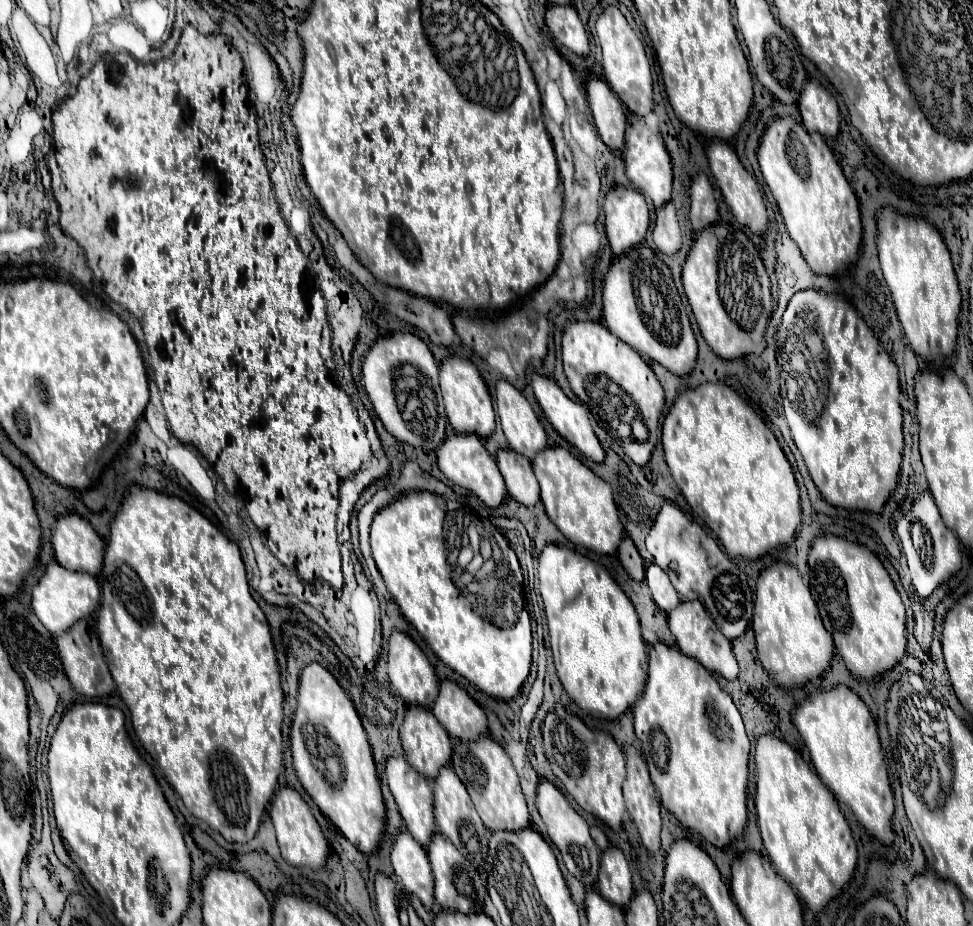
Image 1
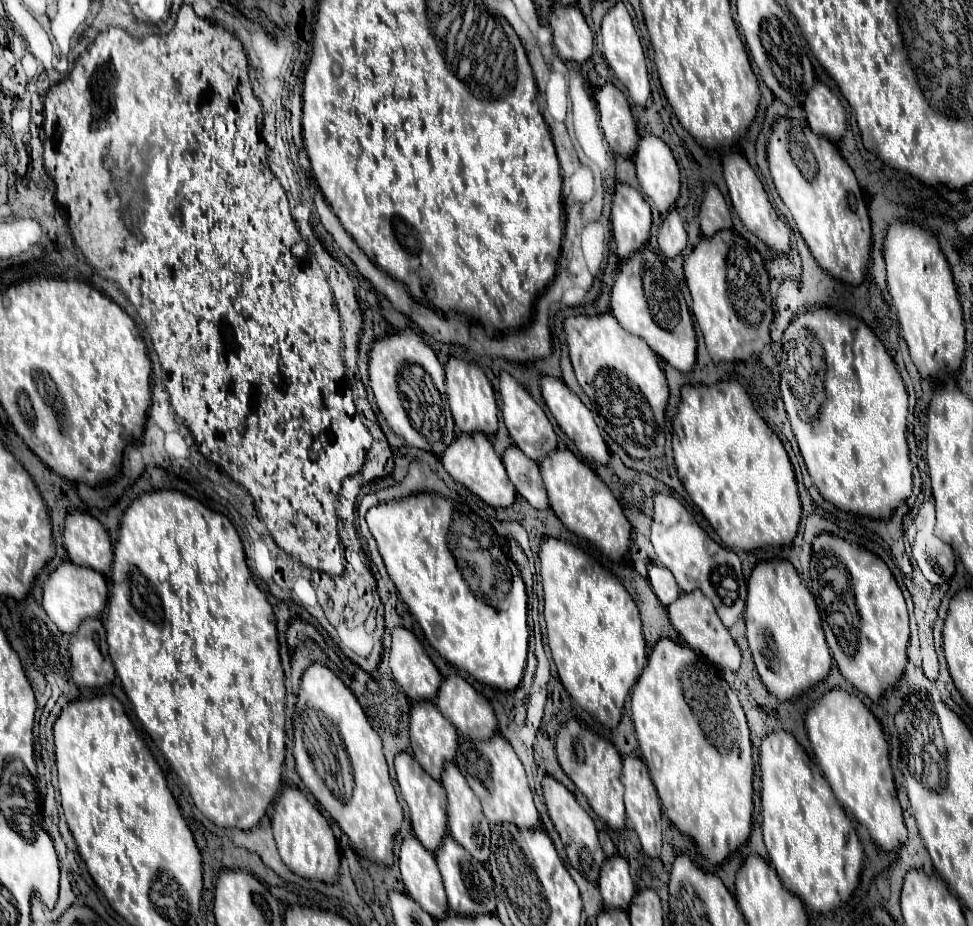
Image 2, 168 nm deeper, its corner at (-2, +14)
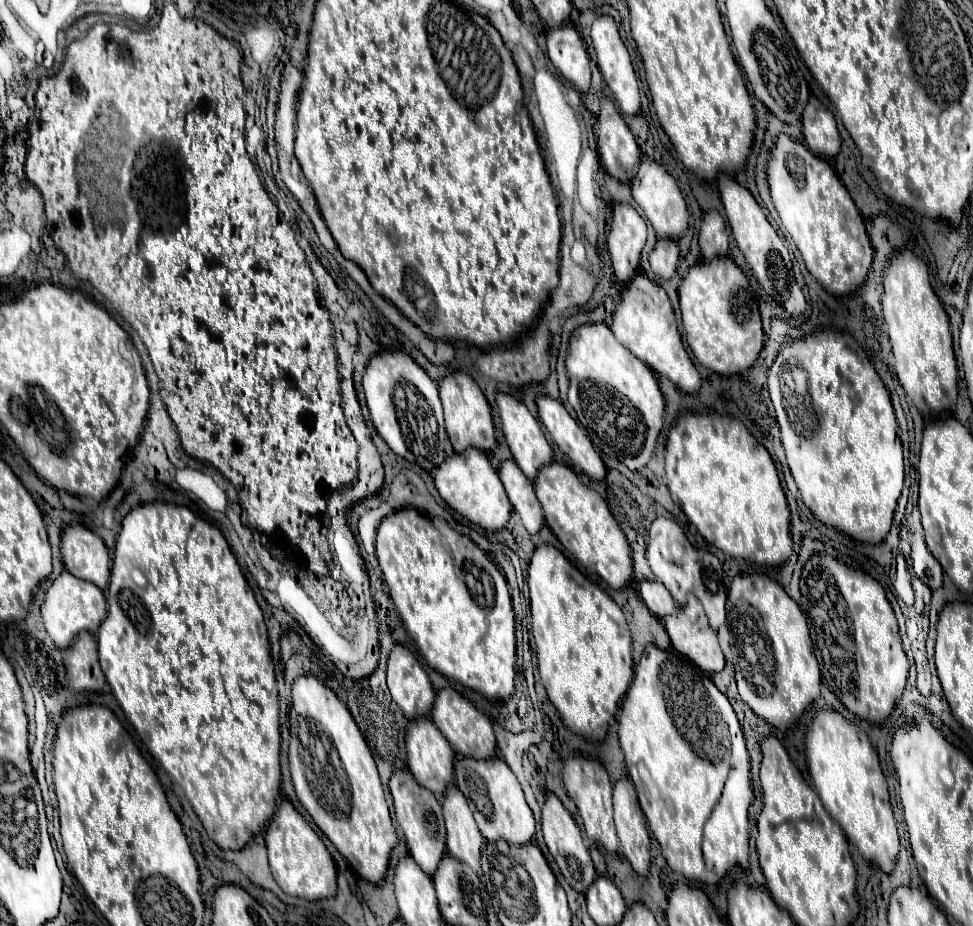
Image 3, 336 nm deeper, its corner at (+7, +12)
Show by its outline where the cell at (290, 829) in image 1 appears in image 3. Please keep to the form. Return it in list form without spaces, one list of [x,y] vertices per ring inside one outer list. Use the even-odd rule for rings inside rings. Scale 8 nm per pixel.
[[[283,800],[279,804],[269,826],[265,828],[265,844],[269,850],[271,874],[285,894],[311,902],[333,898],[337,894],[337,872],[331,854],[289,800]]]

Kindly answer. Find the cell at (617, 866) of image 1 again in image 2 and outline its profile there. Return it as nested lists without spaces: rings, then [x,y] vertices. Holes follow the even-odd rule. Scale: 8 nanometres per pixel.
[[[614,854],[604,860],[598,878],[598,888],[602,892],[602,900],[606,908],[628,910],[636,886],[628,870],[628,860],[624,856]]]

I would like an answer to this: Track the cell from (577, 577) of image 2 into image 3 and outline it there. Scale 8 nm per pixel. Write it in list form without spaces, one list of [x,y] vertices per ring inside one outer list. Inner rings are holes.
[[[551,544],[539,546],[529,562],[529,604],[531,604],[531,632],[535,638],[535,654],[541,682],[549,700],[557,708],[563,724],[585,740],[601,742],[607,734],[609,720],[617,714],[621,696],[625,696],[633,680],[631,636],[621,608],[607,596],[603,588],[587,580],[557,548]]]

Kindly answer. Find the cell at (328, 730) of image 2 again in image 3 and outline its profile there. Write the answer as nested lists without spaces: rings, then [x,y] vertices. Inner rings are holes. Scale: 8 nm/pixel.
[[[301,676],[293,684],[289,732],[291,732],[289,766],[291,766],[293,786],[299,802],[313,818],[313,822],[321,828],[321,832],[341,852],[341,856],[355,868],[355,872],[361,878],[379,884],[385,878],[389,856],[397,846],[397,832],[389,814],[389,806],[385,800],[385,792],[379,780],[375,760],[351,712],[321,680],[317,680],[315,676]]]

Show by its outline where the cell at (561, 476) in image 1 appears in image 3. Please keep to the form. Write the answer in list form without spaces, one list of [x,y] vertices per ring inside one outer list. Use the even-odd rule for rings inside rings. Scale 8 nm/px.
[[[551,462],[537,474],[535,494],[541,502],[547,526],[575,560],[601,576],[615,590],[625,588],[631,582],[631,546],[609,512],[607,502],[595,490],[587,488],[571,468]]]

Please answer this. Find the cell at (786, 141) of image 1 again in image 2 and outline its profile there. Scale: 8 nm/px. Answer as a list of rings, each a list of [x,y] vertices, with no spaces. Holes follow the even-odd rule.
[[[790,118],[778,120],[766,148],[778,196],[790,210],[796,228],[816,262],[830,276],[848,284],[860,284],[868,268],[872,234],[866,200],[856,176],[830,140],[814,134],[806,124],[802,126],[800,136],[790,134],[794,132],[790,128],[794,128]]]

